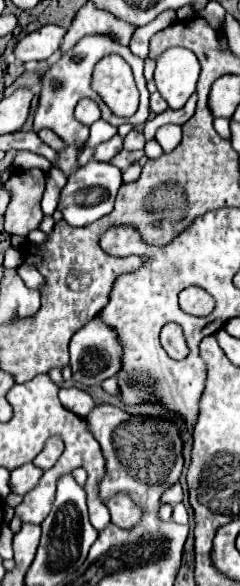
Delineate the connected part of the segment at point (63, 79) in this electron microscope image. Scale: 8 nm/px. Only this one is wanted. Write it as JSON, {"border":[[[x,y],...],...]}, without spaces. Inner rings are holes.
{"border":[[[90,35],[90,37],[80,39],[68,53],[64,53],[64,55],[48,69],[48,73],[42,77],[40,103],[38,103],[38,109],[36,109],[36,113],[34,113],[34,131],[48,127],[48,129],[52,129],[58,137],[62,137],[62,139],[66,141],[68,149],[60,153],[58,163],[54,163],[56,167],[60,167],[66,175],[70,175],[72,169],[74,169],[74,165],[76,165],[78,151],[84,147],[84,143],[86,143],[86,139],[88,139],[88,127],[82,125],[80,121],[76,121],[76,117],[74,117],[74,107],[76,107],[76,103],[78,103],[80,99],[84,99],[84,97],[90,97],[90,99],[94,99],[94,101],[100,105],[102,119],[108,121],[110,125],[116,125],[116,127],[118,127],[118,125],[122,125],[122,123],[130,123],[130,125],[136,127],[136,125],[146,123],[146,119],[148,119],[148,115],[150,115],[150,107],[148,107],[150,93],[148,93],[148,89],[146,89],[146,79],[144,79],[143,69],[143,59],[134,57],[128,47],[118,45],[116,41],[112,41],[112,39],[106,37],[106,35]],[[112,53],[120,55],[120,57],[132,67],[132,73],[134,73],[134,79],[136,79],[136,87],[138,87],[138,91],[140,91],[140,107],[138,107],[136,115],[130,117],[130,119],[116,117],[116,115],[106,107],[106,103],[102,101],[102,97],[92,89],[92,71],[94,71],[96,63],[98,63],[102,57],[112,55]]]}

